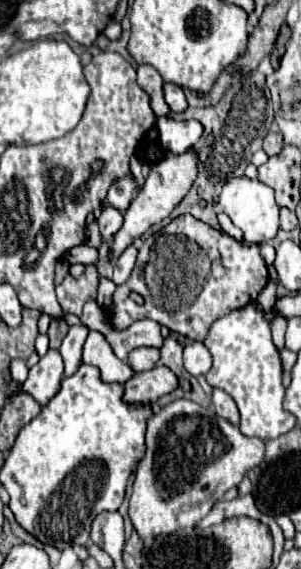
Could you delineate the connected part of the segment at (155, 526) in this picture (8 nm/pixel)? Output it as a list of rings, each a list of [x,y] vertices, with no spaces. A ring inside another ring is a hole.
[[[186,399],[170,403],[168,407],[156,411],[156,415],[148,421],[146,455],[136,471],[134,491],[130,499],[130,519],[134,523],[134,529],[142,539],[148,539],[160,533],[172,533],[178,529],[194,527],[210,513],[212,505],[222,499],[228,489],[236,487],[250,469],[260,465],[262,459],[264,441],[258,437],[242,435],[236,425],[218,417],[210,407],[204,409],[198,403]]]

